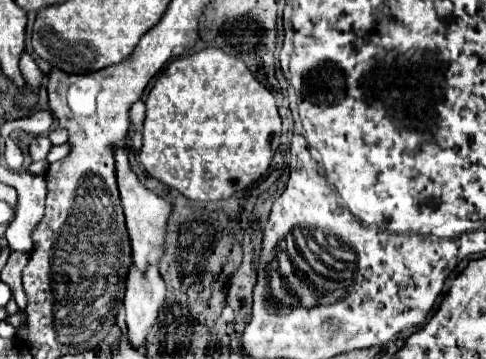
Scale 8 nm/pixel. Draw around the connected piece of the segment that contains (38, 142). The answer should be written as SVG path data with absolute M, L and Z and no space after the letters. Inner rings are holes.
M40 134L40 136L34 136L32 144L30 144L30 156L32 160L46 160L46 154L50 150L50 140L46 134Z

